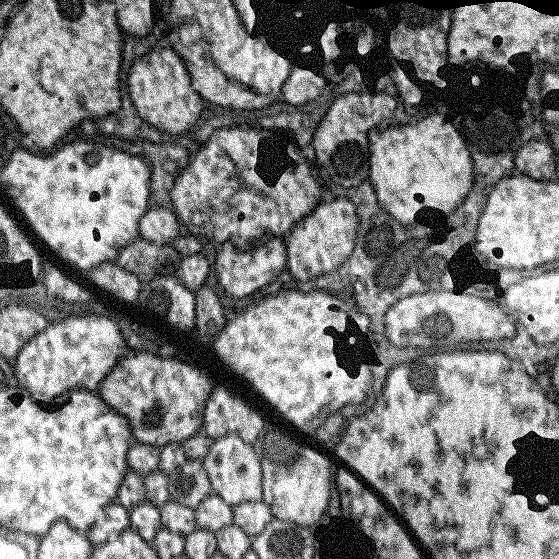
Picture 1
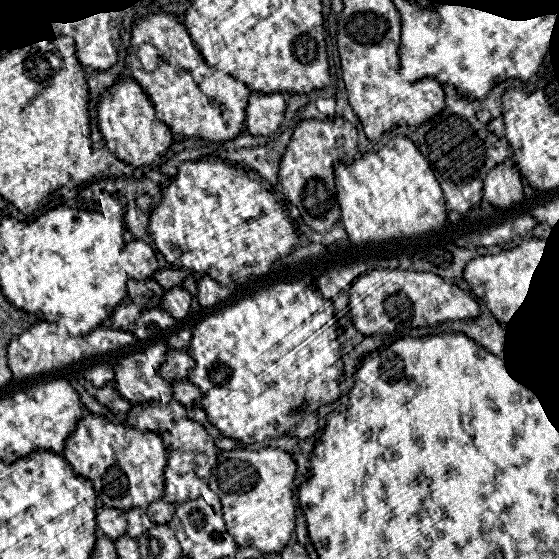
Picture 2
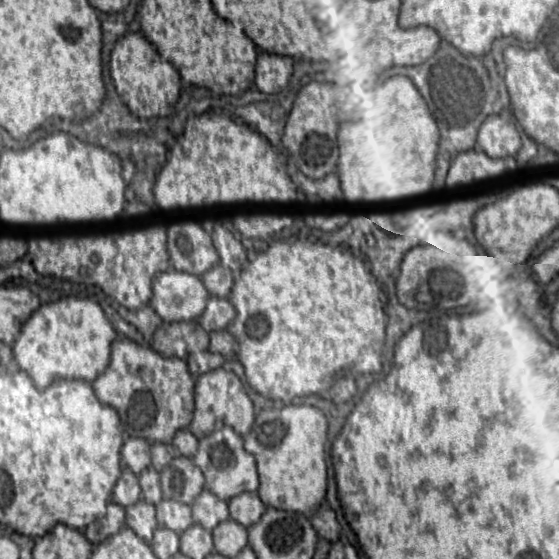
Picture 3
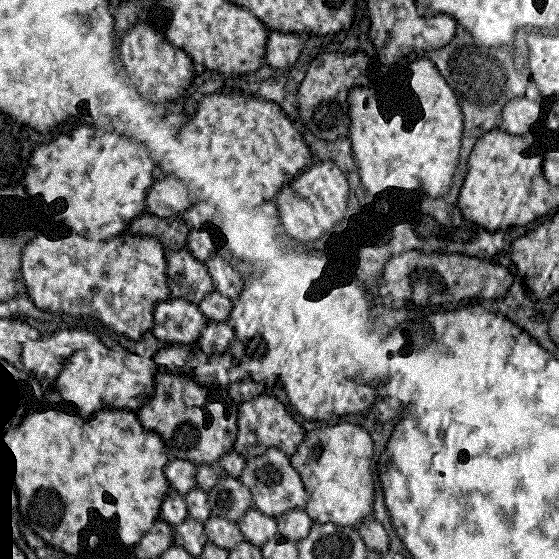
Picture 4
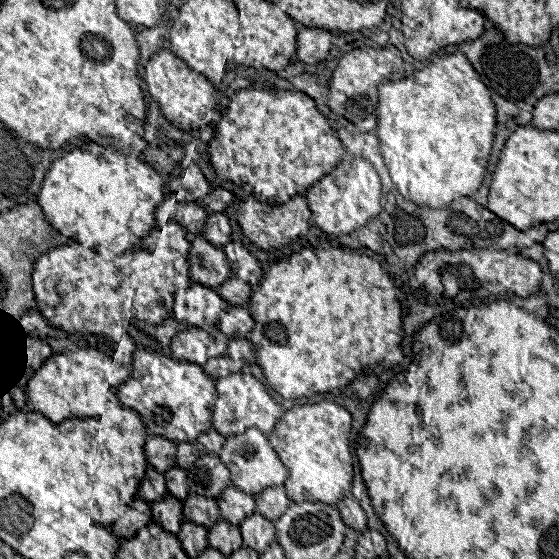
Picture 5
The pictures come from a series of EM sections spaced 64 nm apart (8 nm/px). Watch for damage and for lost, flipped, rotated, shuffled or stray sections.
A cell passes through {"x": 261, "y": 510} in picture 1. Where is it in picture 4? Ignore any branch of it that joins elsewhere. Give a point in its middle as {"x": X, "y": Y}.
{"x": 296, "y": 524}

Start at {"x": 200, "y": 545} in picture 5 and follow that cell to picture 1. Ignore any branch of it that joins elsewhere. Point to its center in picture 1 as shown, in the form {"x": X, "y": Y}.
{"x": 170, "y": 546}

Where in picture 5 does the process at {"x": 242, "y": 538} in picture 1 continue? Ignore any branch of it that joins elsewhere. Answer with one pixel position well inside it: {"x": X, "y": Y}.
{"x": 258, "y": 532}

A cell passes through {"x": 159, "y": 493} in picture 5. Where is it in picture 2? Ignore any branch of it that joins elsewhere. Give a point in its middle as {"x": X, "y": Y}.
{"x": 104, "y": 556}

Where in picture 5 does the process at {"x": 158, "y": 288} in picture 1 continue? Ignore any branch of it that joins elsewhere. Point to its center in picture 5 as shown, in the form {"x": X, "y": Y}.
{"x": 207, "y": 264}

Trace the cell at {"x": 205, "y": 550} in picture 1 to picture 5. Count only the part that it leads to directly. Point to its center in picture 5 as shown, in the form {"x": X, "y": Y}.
{"x": 226, "y": 537}

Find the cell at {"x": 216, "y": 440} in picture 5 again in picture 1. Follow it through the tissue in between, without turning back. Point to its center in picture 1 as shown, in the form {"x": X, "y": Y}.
{"x": 197, "y": 447}

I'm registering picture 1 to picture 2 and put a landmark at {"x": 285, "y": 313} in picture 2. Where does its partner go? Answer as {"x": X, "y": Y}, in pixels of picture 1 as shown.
{"x": 316, "y": 327}

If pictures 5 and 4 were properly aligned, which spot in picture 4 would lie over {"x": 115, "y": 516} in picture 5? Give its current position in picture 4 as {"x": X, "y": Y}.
{"x": 138, "y": 541}

